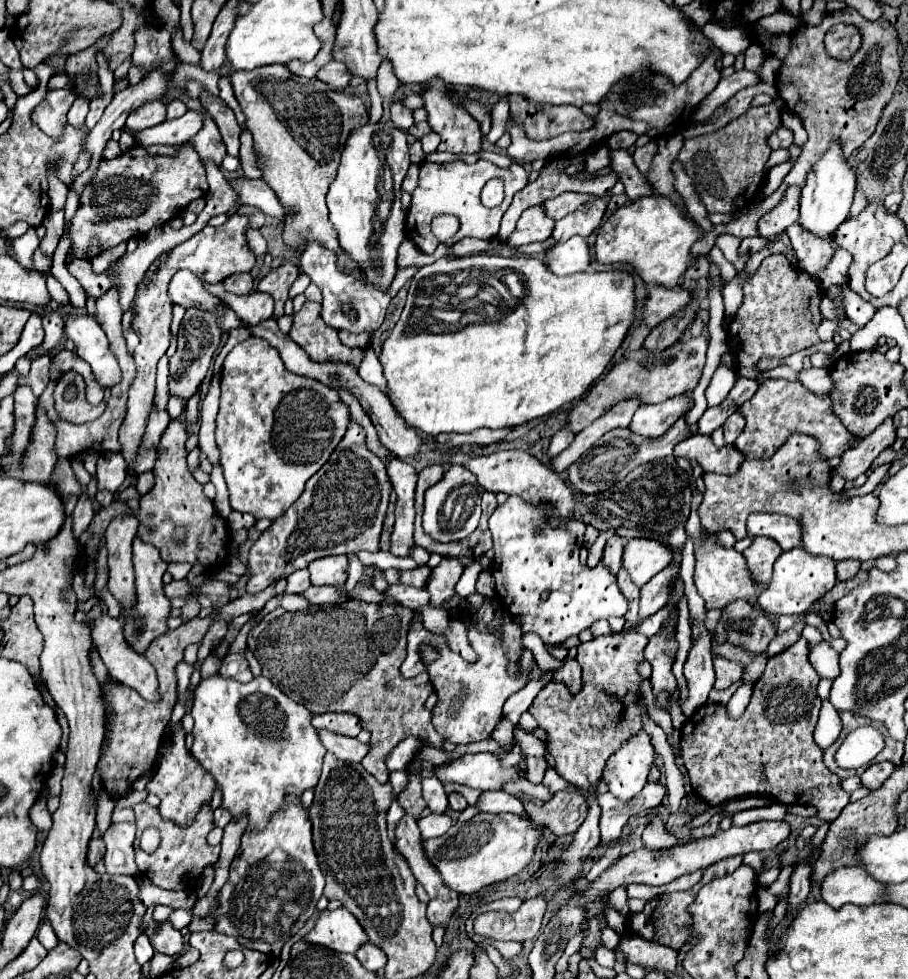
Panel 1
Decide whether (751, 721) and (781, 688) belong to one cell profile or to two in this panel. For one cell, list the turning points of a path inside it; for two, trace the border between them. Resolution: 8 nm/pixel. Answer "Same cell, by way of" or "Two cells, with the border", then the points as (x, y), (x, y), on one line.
Same cell, by way of (759, 700)

